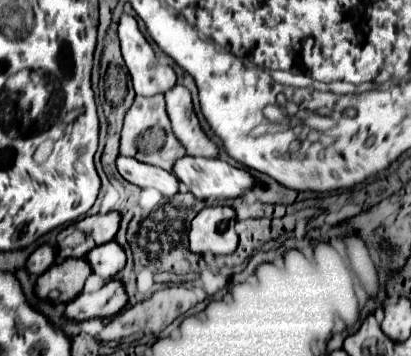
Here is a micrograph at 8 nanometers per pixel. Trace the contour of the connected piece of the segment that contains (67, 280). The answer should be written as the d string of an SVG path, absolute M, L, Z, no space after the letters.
M70 258L64 262L52 264L36 282L36 294L48 298L50 302L70 302L76 298L86 278L92 274L92 268L86 258Z

